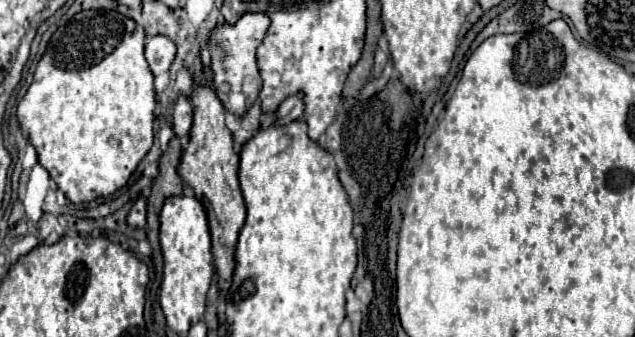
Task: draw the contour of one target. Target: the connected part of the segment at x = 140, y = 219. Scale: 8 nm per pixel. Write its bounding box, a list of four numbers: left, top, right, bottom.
[126,197,146,229]

